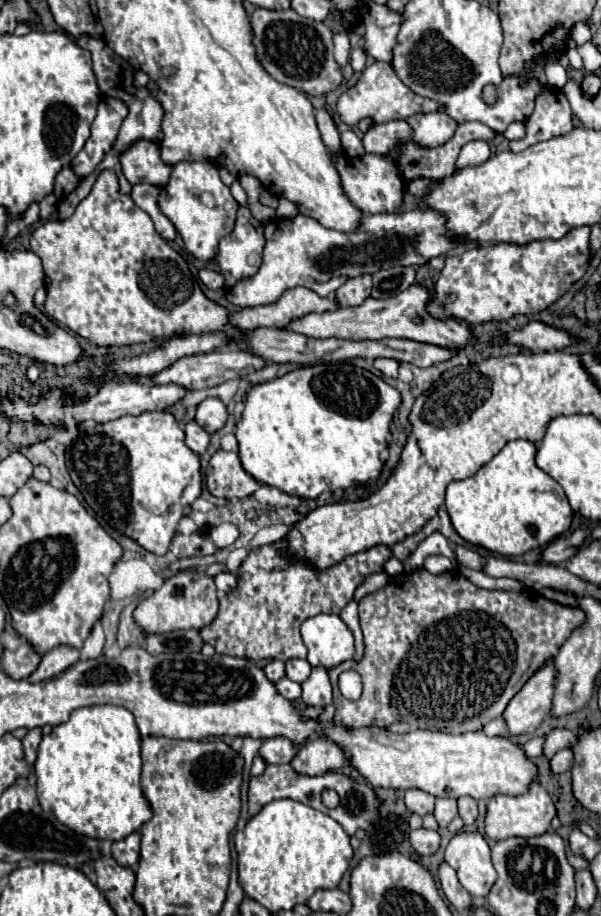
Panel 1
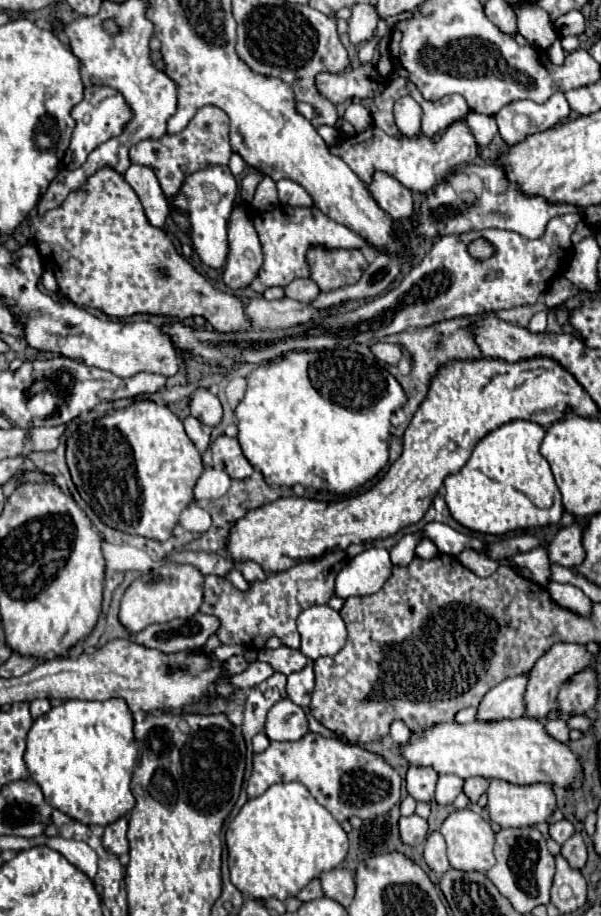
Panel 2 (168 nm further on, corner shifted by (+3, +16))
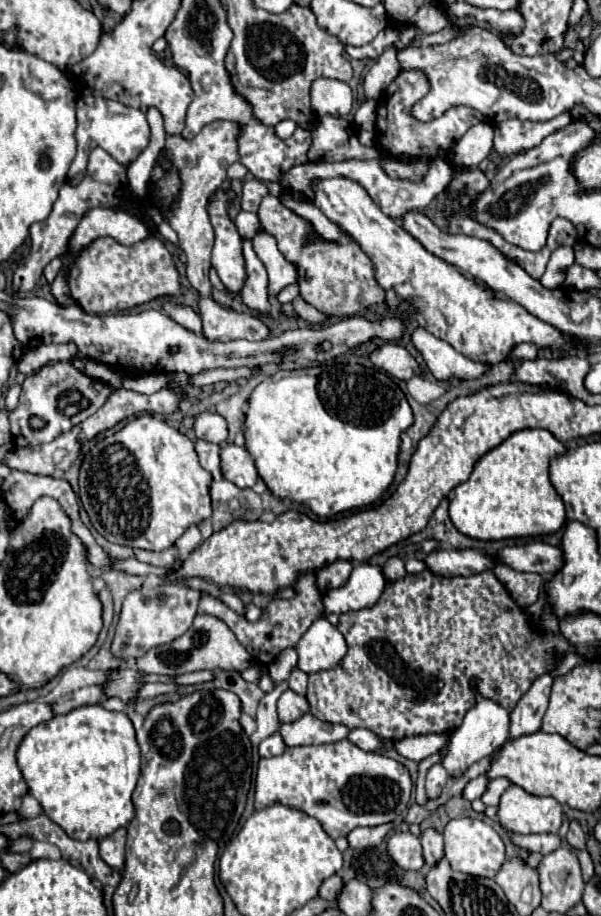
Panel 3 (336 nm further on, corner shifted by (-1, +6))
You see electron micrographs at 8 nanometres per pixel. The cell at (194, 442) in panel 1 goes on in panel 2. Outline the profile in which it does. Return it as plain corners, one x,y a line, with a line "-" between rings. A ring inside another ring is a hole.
187,416
185,418
185,432
187,436
193,440
193,444
197,446
197,450
203,454
209,446
209,436
211,436
211,428
207,424
203,424
201,420

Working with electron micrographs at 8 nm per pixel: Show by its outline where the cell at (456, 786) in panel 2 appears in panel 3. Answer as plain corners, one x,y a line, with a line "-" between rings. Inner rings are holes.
481,774
481,776
477,776
477,778
473,778
467,786
465,786
465,790
463,790
463,796
467,798
467,800
475,800
475,798
481,798
481,794
485,792
485,788
487,788
487,784
489,784
489,778
485,776
485,774

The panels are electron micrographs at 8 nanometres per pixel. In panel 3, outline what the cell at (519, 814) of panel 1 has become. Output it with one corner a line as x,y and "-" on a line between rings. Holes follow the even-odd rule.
509,786
499,802
499,822
519,834
557,834
563,808
551,796
527,794
521,786

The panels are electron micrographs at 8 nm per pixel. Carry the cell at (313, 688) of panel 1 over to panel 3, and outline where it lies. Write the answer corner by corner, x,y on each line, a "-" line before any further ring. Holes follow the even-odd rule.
287,690
281,694
279,702
277,702
277,714
279,714
279,722
287,724
287,722
295,722
297,718
301,718
303,714
309,712
309,702
305,696
295,694
293,690

